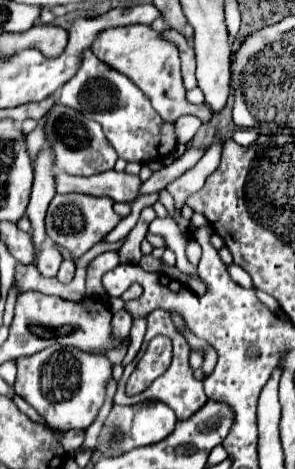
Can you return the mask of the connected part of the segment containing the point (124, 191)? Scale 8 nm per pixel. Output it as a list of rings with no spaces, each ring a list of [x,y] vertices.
[[[108,170],[94,176],[70,176],[64,172],[58,172],[56,176],[56,190],[58,194],[66,192],[80,192],[80,194],[92,194],[92,196],[110,196],[116,202],[132,202],[138,196],[138,190],[142,186],[142,180],[138,176]]]

